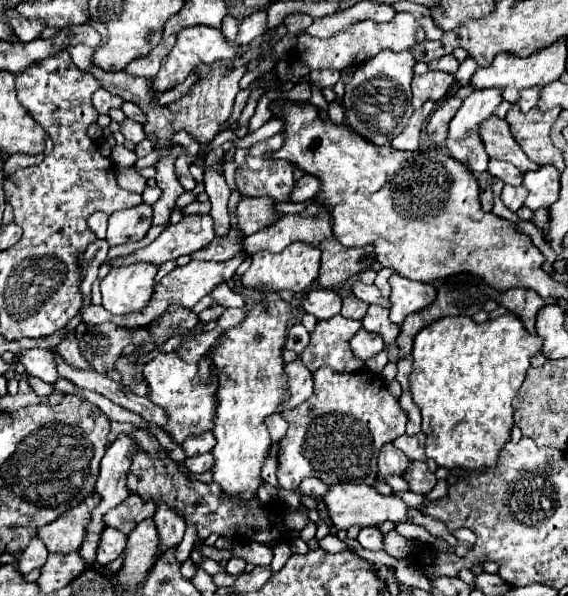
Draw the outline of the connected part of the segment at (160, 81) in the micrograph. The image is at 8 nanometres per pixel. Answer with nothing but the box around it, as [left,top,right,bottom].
[153,27,233,91]

